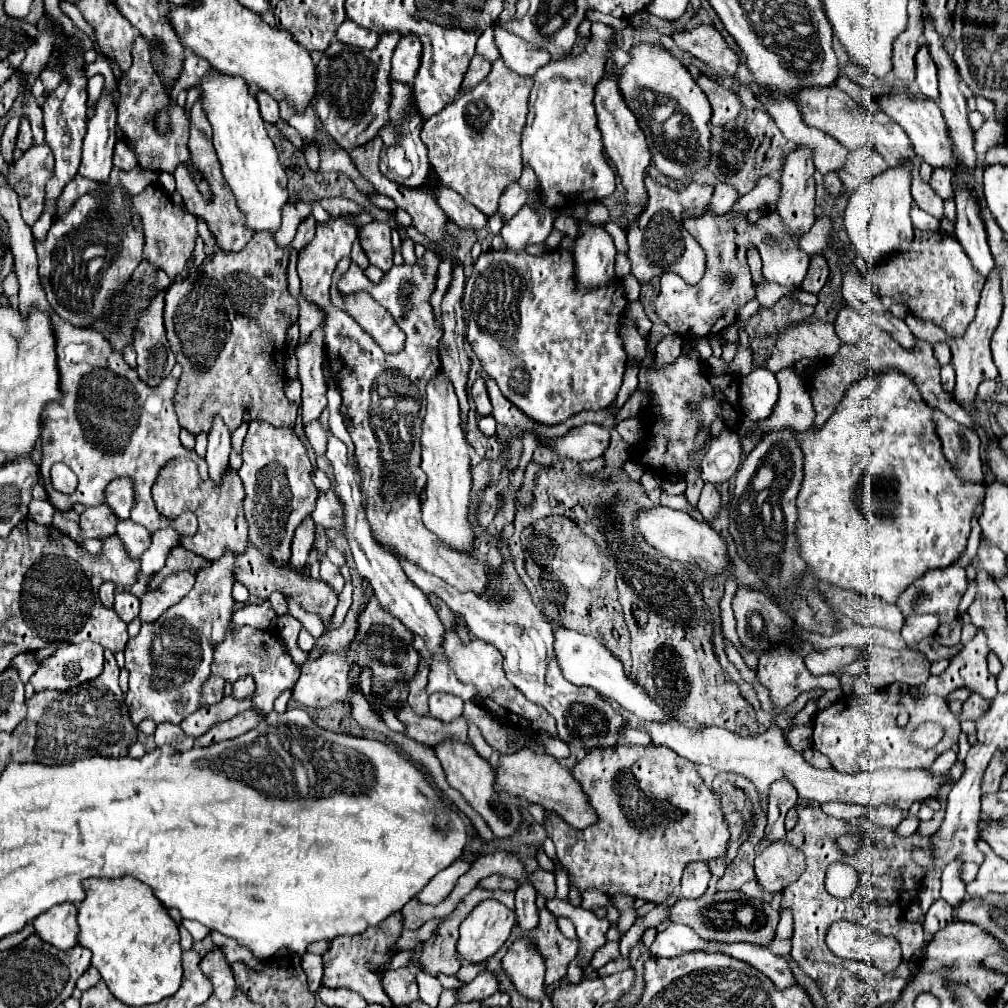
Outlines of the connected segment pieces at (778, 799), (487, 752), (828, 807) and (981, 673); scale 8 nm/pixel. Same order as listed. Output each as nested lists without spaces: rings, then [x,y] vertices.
[[[780,778],[772,784],[770,794],[768,794],[768,826],[766,826],[766,836],[762,842],[762,850],[770,844],[770,842],[778,842],[780,838],[786,836],[784,830],[784,816],[786,812],[798,802],[798,792],[794,790],[794,786],[786,780]]]
[[[470,724],[470,740],[472,740],[472,746],[476,748],[476,752],[484,758],[484,760],[490,760],[490,756],[492,756],[492,748],[488,746],[488,742],[482,738],[482,734],[480,734],[480,730],[476,728],[476,726],[472,726]]]
[[[826,802],[820,806],[822,812],[830,814],[830,816],[862,816],[862,806],[850,806],[850,804],[842,804],[842,802]]]
[[[978,630],[978,636],[964,646],[964,650],[950,662],[946,672],[942,672],[940,676],[930,676],[924,686],[910,688],[910,694],[948,696],[958,688],[970,688],[976,690],[982,698],[992,700],[998,694],[998,688],[996,678],[986,668],[986,656],[988,656],[986,636],[982,630]]]

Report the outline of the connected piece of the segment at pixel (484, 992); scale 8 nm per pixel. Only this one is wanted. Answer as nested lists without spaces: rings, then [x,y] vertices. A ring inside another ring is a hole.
[[[484,970],[480,972],[470,984],[466,984],[462,990],[458,990],[458,996],[460,996],[460,1002],[470,1002],[470,1000],[486,1000],[488,996],[496,994],[500,988],[500,982],[498,978]]]

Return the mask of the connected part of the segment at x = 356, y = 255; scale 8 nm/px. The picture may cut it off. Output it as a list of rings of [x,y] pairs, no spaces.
[[[356,240],[354,242],[354,246],[352,246],[352,262],[354,264],[358,264],[360,268],[366,268],[368,266],[368,258],[366,258],[366,254],[364,254],[364,250],[362,250],[362,246],[360,246],[360,242]]]

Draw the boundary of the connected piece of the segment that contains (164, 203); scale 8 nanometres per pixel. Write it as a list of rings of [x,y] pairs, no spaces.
[[[146,186],[146,190],[142,190],[138,196],[132,196],[132,204],[134,204],[134,210],[138,212],[136,218],[138,218],[138,222],[142,222],[142,228],[146,234],[144,258],[150,260],[152,264],[164,268],[164,272],[168,274],[170,280],[174,280],[178,274],[182,274],[182,278],[186,278],[188,262],[192,258],[194,242],[198,236],[198,230],[196,230],[198,218],[188,214],[182,206],[174,204],[158,186]]]

